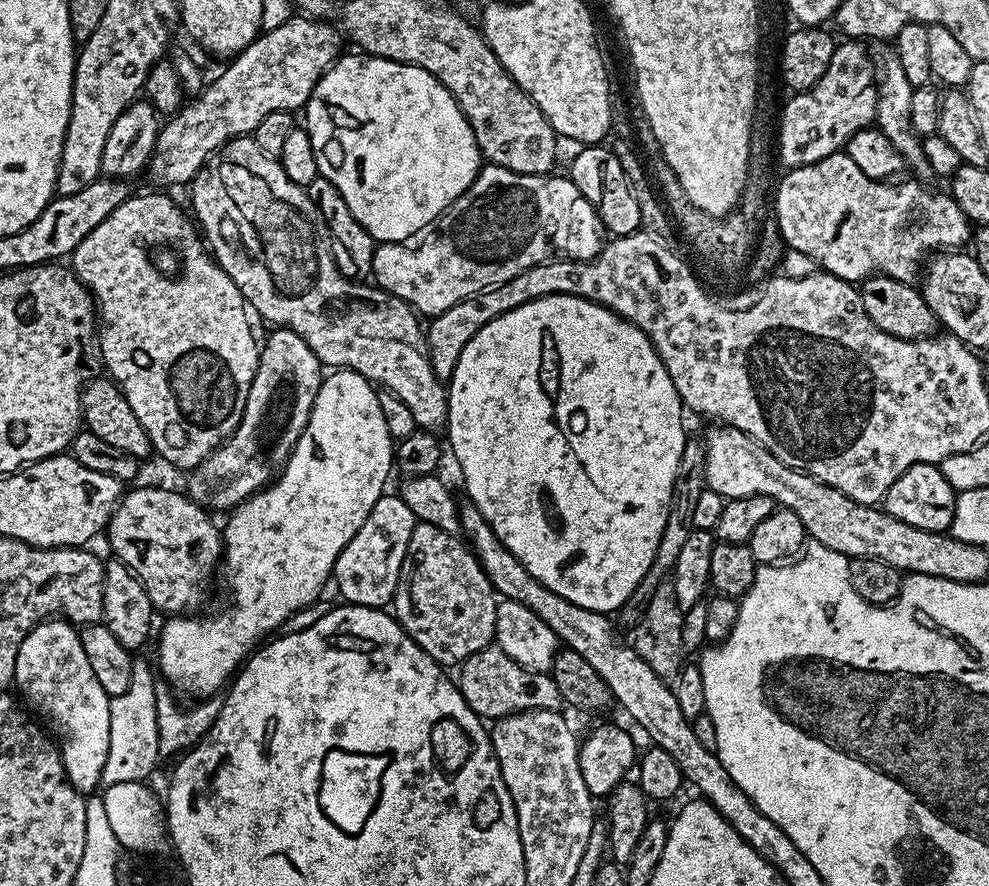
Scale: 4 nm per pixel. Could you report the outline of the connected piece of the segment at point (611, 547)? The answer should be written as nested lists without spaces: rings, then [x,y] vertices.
[[[566,294],[538,298],[534,302],[526,302],[526,306],[518,306],[486,322],[486,326],[482,326],[482,330],[478,330],[478,334],[474,334],[474,338],[466,342],[466,350],[462,350],[458,366],[454,366],[454,374],[447,381],[446,387],[447,447],[448,444],[452,447],[452,456],[464,475],[467,499],[482,514],[482,518],[486,518],[507,552],[514,554],[514,558],[518,558],[518,562],[522,562],[522,566],[526,566],[526,570],[535,580],[542,582],[542,586],[554,590],[554,594],[586,610],[612,614],[615,608],[616,611],[623,609],[630,594],[634,594],[638,582],[642,582],[646,570],[650,570],[650,562],[654,562],[662,530],[666,530],[674,478],[678,474],[686,439],[686,412],[680,395],[678,390],[674,390],[674,382],[647,334],[606,306],[595,304],[586,298]]]

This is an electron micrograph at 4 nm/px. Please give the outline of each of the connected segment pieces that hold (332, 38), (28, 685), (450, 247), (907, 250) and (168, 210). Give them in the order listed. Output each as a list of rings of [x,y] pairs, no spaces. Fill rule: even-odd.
[[[303,14],[293,15],[291,20],[282,22],[282,26],[277,26],[274,30],[261,31],[255,40],[251,40],[241,52],[231,57],[229,64],[232,65],[213,84],[211,81],[199,95],[189,99],[175,115],[169,115],[161,123],[147,171],[152,172],[153,178],[160,184],[191,185],[192,179],[199,174],[200,167],[207,164],[208,157],[216,149],[221,148],[227,140],[252,133],[258,122],[266,118],[266,114],[295,113],[303,109],[316,83],[324,77],[324,73],[341,55],[340,40],[342,41],[341,33],[327,20],[314,20]]]
[[[49,618],[32,628],[18,650],[14,684],[20,687],[19,695],[25,701],[29,700],[27,703],[31,711],[54,737],[68,781],[85,794],[92,794],[96,787],[99,789],[104,778],[106,758],[110,754],[110,698],[106,690],[102,690],[98,678],[94,678],[94,670],[90,670],[90,661],[86,659],[86,650],[82,650],[79,631],[64,618]]]
[[[497,164],[481,167],[471,186],[424,231],[398,242],[376,244],[370,273],[375,287],[404,300],[421,317],[435,318],[467,296],[510,282],[510,278],[522,270],[530,270],[530,266],[545,264],[557,257],[593,260],[602,247],[602,225],[596,219],[596,211],[572,179],[556,175],[518,174]]]
[[[843,151],[830,154],[818,162],[807,164],[801,168],[789,168],[783,174],[785,176],[781,178],[780,185],[776,188],[776,224],[780,227],[781,238],[785,240],[785,245],[787,245],[788,248],[793,248],[802,254],[806,254],[814,261],[814,263],[823,269],[823,271],[834,274],[843,280],[863,282],[867,280],[869,276],[879,274],[882,276],[889,276],[895,280],[901,280],[910,285],[915,285],[918,277],[921,275],[922,265],[929,259],[929,257],[933,254],[939,253],[941,250],[963,249],[965,245],[969,243],[970,221],[968,216],[962,214],[962,210],[956,205],[956,203],[954,203],[954,201],[952,201],[952,197],[947,191],[931,192],[931,190],[928,189],[928,186],[925,186],[921,181],[915,178],[909,178],[909,180],[901,179],[899,182],[875,180],[866,174],[862,174],[862,170],[858,170],[858,166],[854,166],[854,162],[850,162],[850,158]]]
[[[144,192],[141,196],[132,194],[112,211],[110,218],[106,218],[106,222],[94,226],[94,230],[90,230],[90,234],[86,234],[82,242],[78,242],[78,246],[72,251],[70,257],[72,271],[83,284],[87,284],[88,291],[92,293],[98,305],[98,316],[102,321],[102,327],[98,332],[100,359],[106,372],[108,368],[107,375],[124,393],[126,402],[130,402],[130,410],[134,410],[138,422],[142,422],[152,443],[152,452],[160,455],[166,463],[173,464],[176,468],[185,468],[185,470],[197,468],[214,449],[220,447],[231,436],[238,422],[242,422],[242,414],[246,410],[246,398],[250,394],[250,382],[258,370],[261,350],[261,345],[258,340],[256,344],[256,336],[252,333],[252,324],[248,321],[250,312],[245,305],[243,294],[238,290],[238,286],[234,286],[230,277],[220,269],[219,264],[210,255],[209,249],[203,243],[196,244],[195,238],[192,237],[193,225],[190,220],[189,224],[187,218],[184,217],[183,210],[170,197],[163,196],[160,192]],[[179,240],[181,246],[184,247],[184,276],[171,280],[170,277],[163,276],[152,265],[144,244],[176,244]]]

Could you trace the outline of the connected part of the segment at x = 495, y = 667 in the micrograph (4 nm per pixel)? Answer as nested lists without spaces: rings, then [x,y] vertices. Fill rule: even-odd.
[[[494,642],[486,645],[478,654],[470,654],[464,663],[459,665],[458,687],[462,698],[474,710],[474,714],[488,722],[495,722],[502,716],[515,712],[530,710],[557,711],[562,701],[558,694],[558,686],[547,672],[531,672],[526,666],[518,666],[506,650],[499,648]]]

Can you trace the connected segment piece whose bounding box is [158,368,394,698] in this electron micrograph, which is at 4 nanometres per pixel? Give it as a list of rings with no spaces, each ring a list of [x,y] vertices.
[[[349,368],[329,371],[321,379],[306,430],[302,430],[284,471],[268,487],[237,504],[229,515],[233,516],[228,525],[223,525],[222,568],[224,564],[228,571],[232,605],[217,616],[180,614],[169,619],[172,621],[160,632],[159,675],[177,693],[215,697],[215,692],[233,679],[234,673],[261,641],[271,637],[295,612],[321,599],[323,592],[320,591],[333,575],[338,554],[342,554],[350,538],[358,534],[362,522],[366,522],[370,510],[374,510],[374,502],[385,495],[384,483],[393,472],[394,441],[390,430],[386,430],[386,418],[372,381]]]

